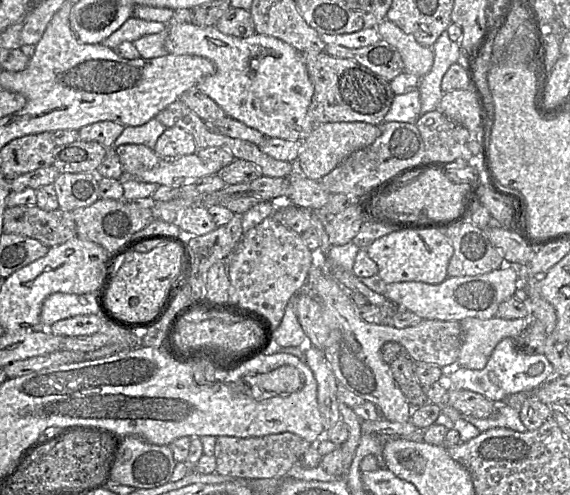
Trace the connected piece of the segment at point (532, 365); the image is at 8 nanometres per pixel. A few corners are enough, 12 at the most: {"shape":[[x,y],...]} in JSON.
{"shape":[[512,338],[483,369],[455,365],[439,382],[492,401],[533,392],[553,376],[544,354],[525,354]]}

